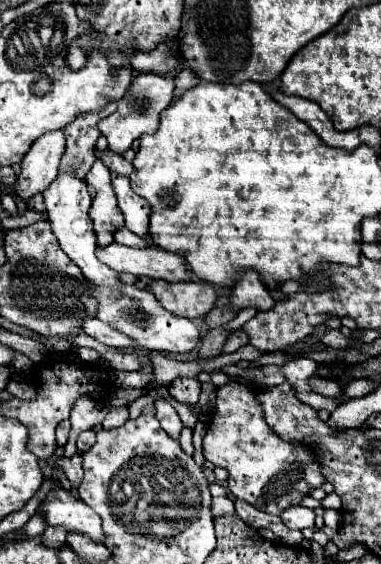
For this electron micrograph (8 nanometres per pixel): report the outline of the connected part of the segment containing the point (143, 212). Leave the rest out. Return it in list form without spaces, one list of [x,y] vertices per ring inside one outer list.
[[[112,174],[112,188],[114,188],[116,198],[118,198],[118,208],[124,214],[126,228],[150,242],[148,218],[152,214],[152,206],[148,206],[148,202],[142,196],[138,196],[136,192],[132,192],[130,182],[124,176]]]

